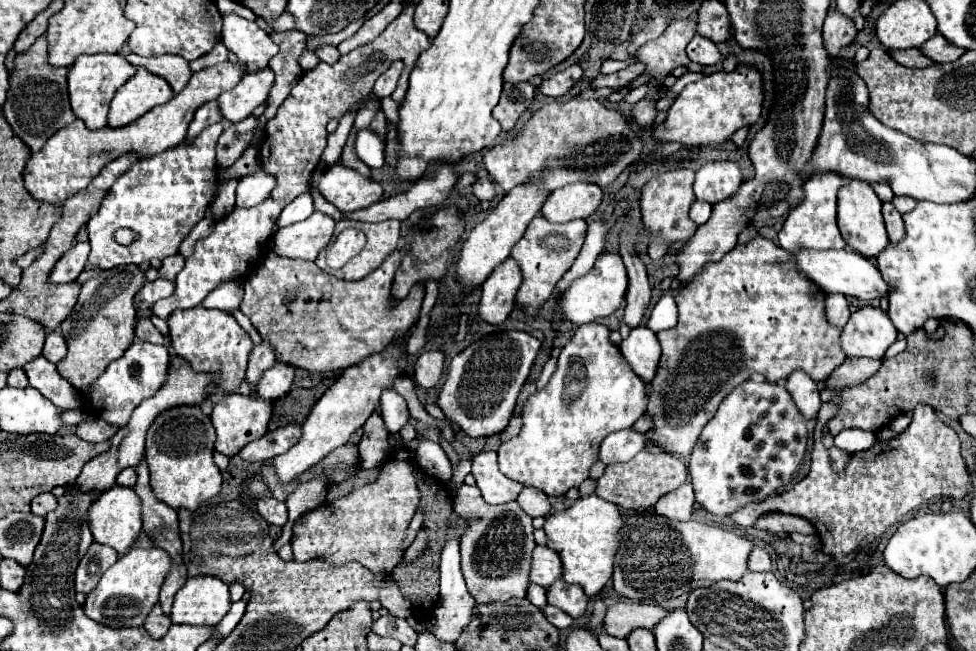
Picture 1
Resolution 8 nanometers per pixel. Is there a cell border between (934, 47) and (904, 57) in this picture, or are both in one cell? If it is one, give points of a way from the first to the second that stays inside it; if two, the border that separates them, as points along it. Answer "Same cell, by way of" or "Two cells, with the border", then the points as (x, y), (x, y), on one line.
Two cells, with the border (918, 48), (925, 56), (927, 56), (927, 58), (930, 58), (932, 60), (932, 63)

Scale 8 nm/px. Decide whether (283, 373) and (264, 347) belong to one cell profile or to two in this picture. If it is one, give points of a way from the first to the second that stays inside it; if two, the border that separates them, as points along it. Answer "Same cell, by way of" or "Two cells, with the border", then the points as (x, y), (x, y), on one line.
Two cells, with the border (253, 388), (258, 384), (258, 381), (260, 381), (261, 374), (264, 373), (265, 370), (272, 368), (278, 361)

